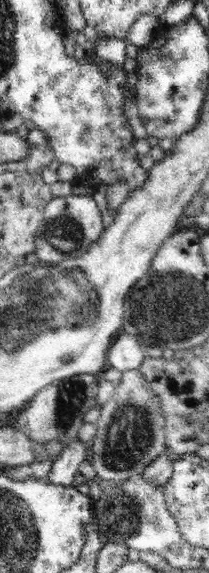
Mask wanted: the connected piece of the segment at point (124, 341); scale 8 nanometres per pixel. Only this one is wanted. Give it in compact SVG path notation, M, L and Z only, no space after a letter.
M122 330L108 350L107 365L124 373L140 368L145 358L146 352L142 344L134 336Z

